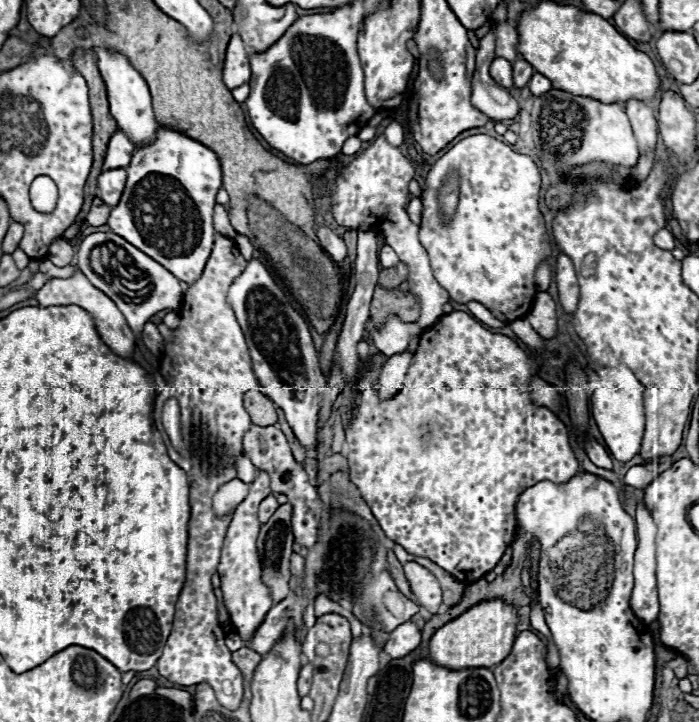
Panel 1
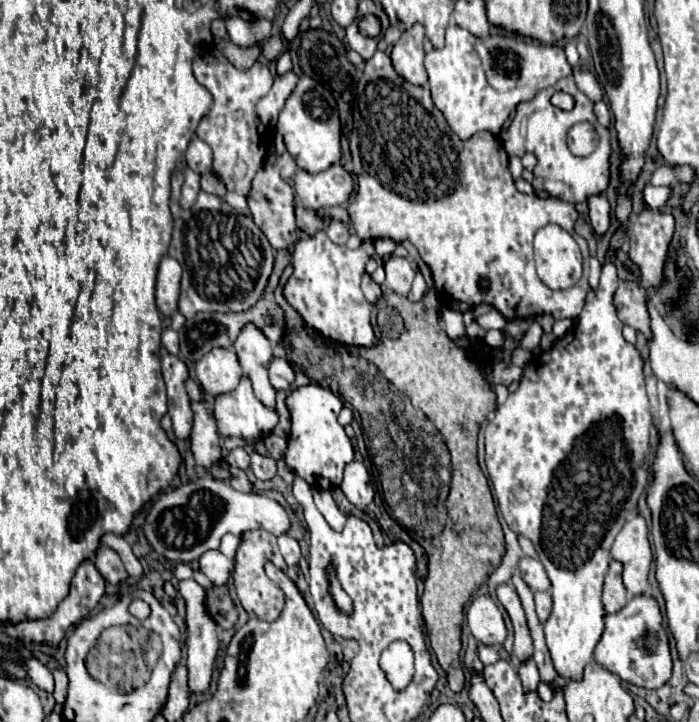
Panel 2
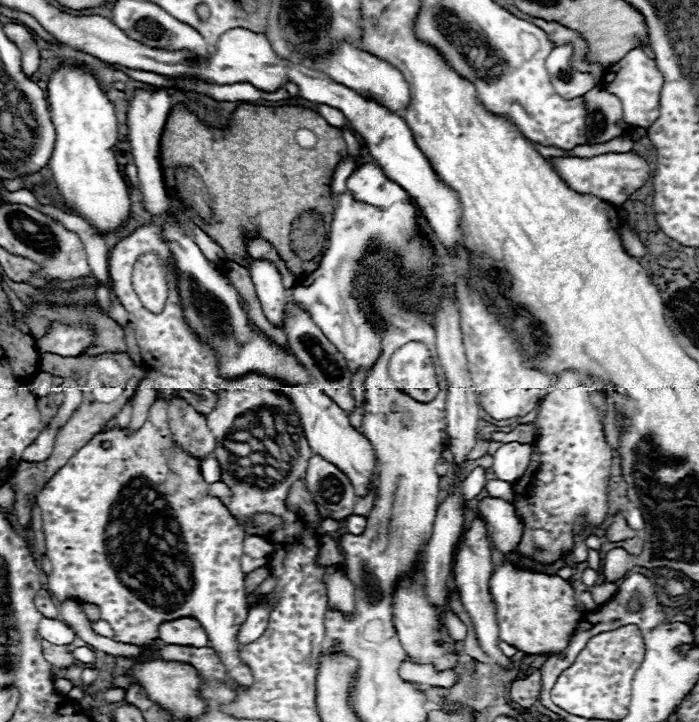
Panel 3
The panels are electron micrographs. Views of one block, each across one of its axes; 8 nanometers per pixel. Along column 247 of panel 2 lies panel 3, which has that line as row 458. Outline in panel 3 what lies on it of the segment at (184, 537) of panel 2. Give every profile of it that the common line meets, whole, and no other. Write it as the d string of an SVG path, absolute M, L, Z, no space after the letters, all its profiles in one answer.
M520 442L502 444L494 452L492 472L498 480L516 482L524 476L530 464L530 458L532 458L532 444L520 444Z

